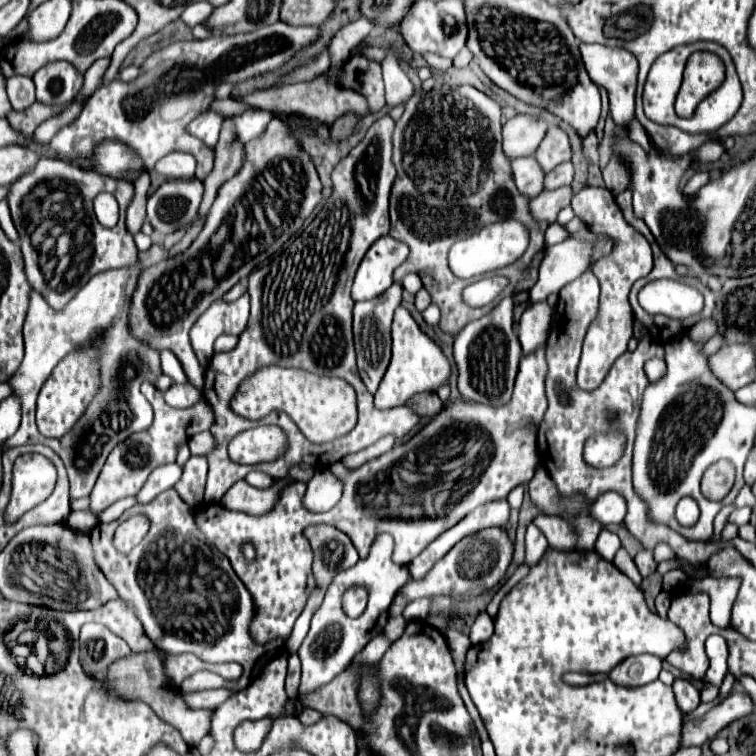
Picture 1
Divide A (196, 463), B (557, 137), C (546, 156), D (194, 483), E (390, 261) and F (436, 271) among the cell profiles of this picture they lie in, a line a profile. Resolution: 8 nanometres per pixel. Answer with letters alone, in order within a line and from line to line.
A D
B C
E
F

